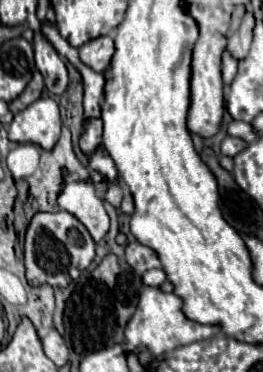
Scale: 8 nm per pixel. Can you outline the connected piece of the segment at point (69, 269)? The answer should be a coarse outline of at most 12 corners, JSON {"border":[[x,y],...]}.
{"border":[[66,210],[26,232],[30,284],[66,288],[94,260],[94,240]]}

